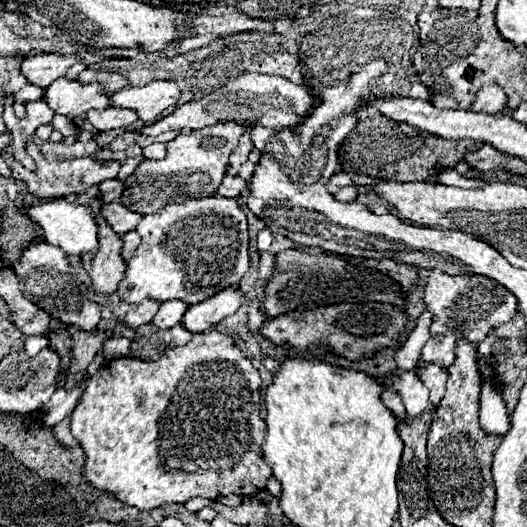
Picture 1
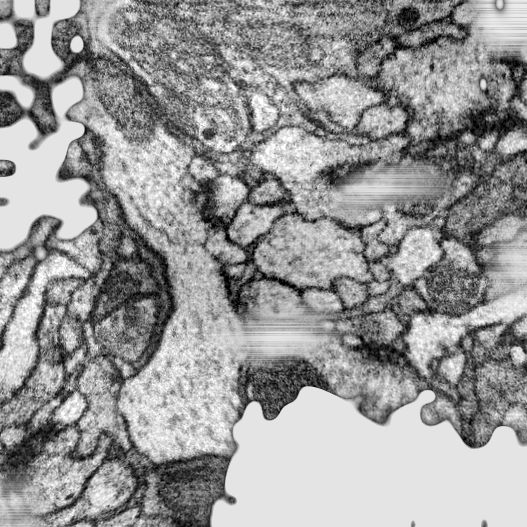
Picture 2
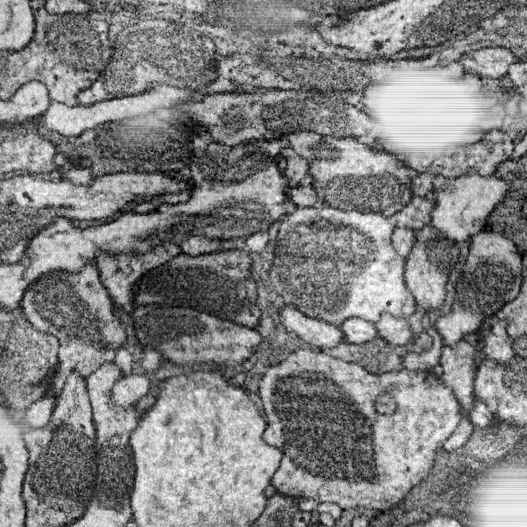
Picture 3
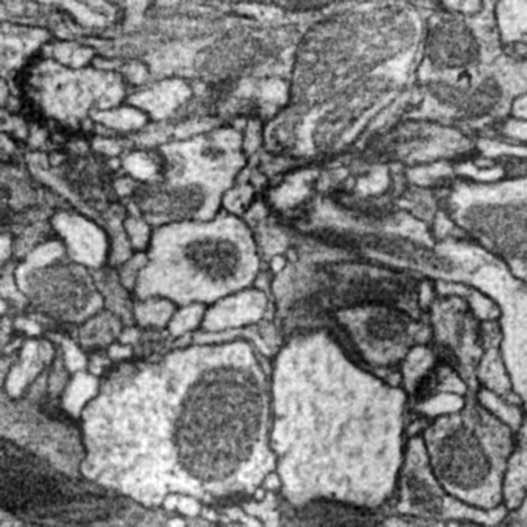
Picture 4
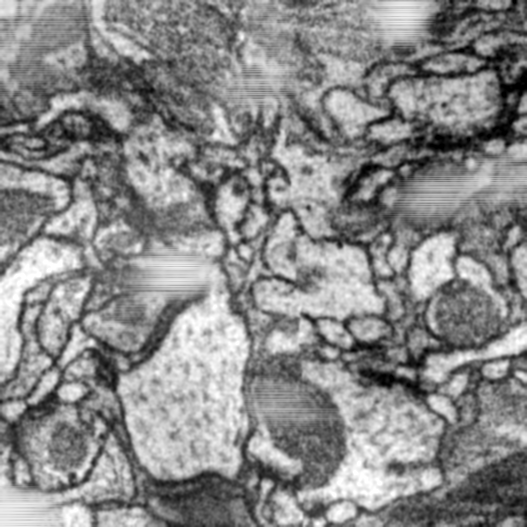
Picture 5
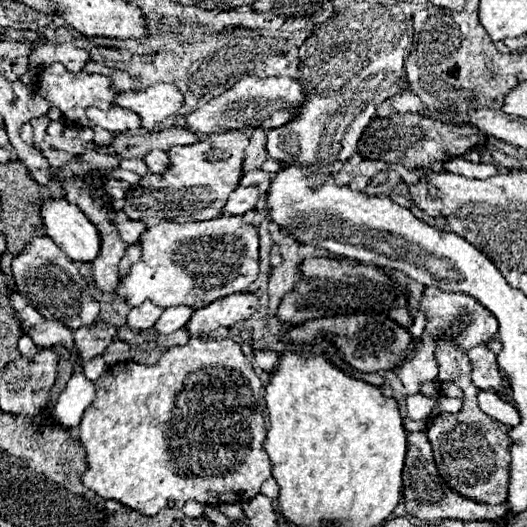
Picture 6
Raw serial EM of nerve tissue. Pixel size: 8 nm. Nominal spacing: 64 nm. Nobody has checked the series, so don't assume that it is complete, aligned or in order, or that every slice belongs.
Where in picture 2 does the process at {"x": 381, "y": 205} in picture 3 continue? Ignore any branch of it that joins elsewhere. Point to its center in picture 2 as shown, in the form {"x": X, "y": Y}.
{"x": 297, "y": 159}

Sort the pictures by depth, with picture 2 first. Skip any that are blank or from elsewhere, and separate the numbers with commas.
2, 5, 4, 6, 1, 3

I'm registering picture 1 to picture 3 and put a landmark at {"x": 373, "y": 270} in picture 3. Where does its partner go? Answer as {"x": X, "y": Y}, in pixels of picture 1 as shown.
{"x": 152, "y": 260}

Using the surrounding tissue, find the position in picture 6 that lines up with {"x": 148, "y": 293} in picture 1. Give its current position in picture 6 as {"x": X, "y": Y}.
{"x": 144, "y": 301}

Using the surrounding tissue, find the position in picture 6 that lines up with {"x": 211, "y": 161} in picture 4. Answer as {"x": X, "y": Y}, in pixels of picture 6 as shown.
{"x": 219, "y": 166}

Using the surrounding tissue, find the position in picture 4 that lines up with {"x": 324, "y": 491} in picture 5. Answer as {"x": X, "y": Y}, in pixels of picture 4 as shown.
{"x": 198, "y": 480}

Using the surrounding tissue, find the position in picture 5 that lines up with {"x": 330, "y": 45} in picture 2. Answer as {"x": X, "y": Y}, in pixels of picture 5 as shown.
{"x": 321, "y": 57}

